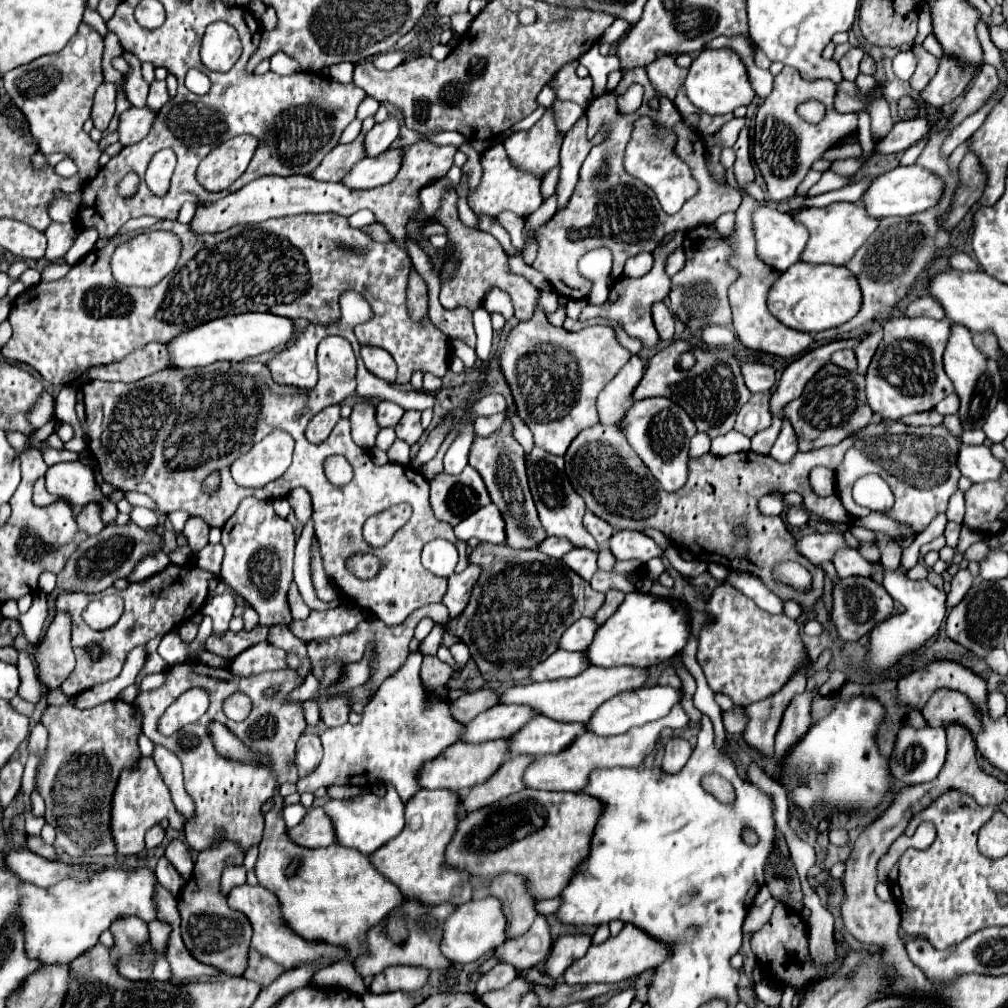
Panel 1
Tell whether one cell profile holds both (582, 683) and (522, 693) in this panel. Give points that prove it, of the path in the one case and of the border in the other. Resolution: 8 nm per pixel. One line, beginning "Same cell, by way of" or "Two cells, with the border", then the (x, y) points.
Same cell, by way of (552, 693)

